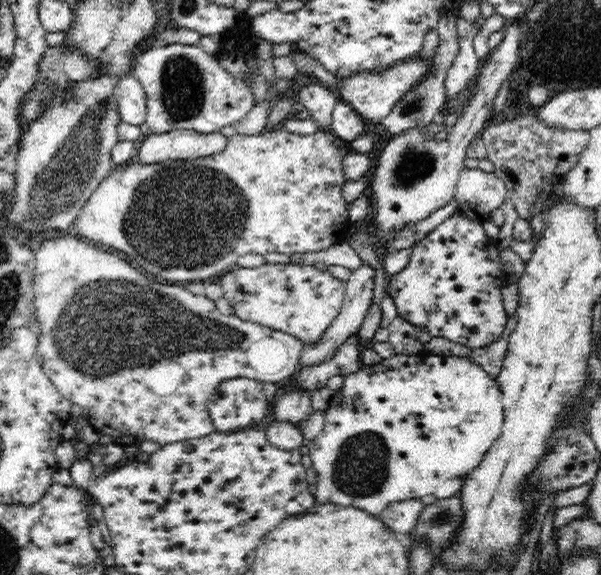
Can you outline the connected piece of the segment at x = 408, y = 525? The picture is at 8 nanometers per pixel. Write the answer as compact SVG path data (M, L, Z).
M409 499L389 503L380 513L379 518L395 532L409 534L416 525L417 518L424 509L421 499Z

